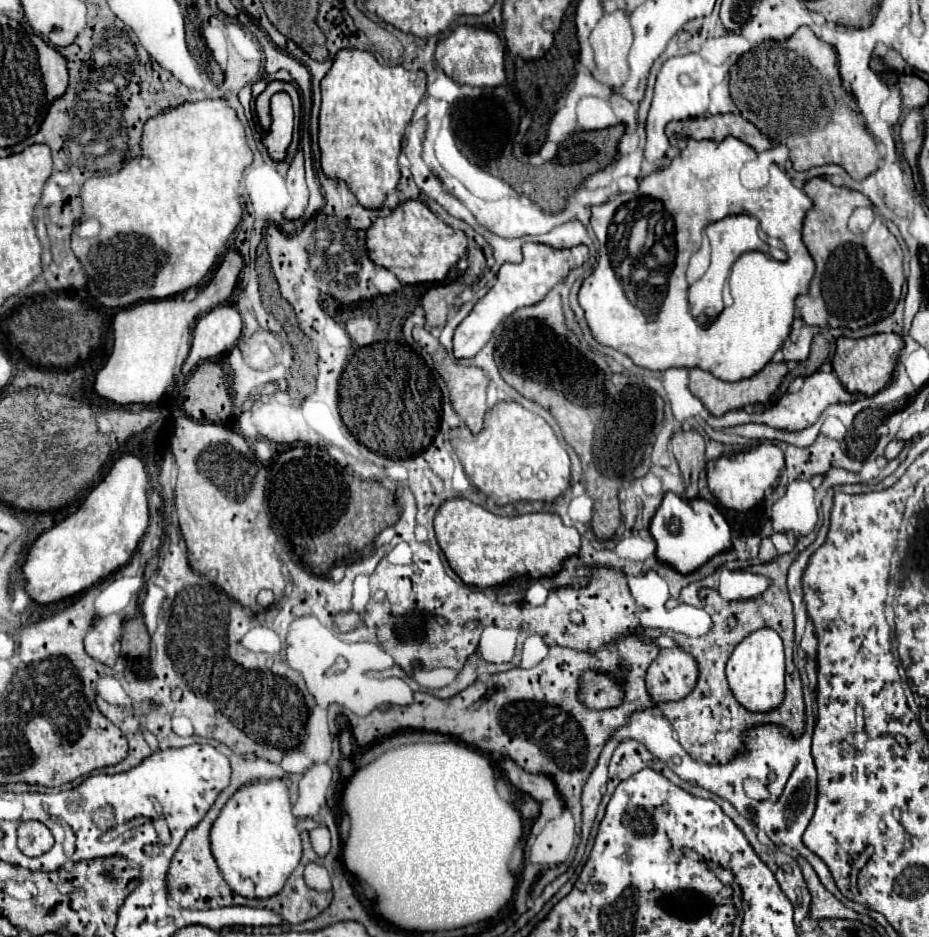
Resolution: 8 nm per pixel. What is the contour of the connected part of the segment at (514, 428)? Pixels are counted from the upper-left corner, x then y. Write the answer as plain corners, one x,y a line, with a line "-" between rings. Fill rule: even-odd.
513,401
497,403
491,411
487,411
485,427
479,435
473,435
465,425
453,429
451,445
455,449
455,455
463,463
467,477
473,481
473,485
481,493
491,497
497,505
507,505
507,503
517,503
517,501
553,501
569,489
571,461
569,461
567,451
559,443
551,425
543,417
521,407
519,403
513,403

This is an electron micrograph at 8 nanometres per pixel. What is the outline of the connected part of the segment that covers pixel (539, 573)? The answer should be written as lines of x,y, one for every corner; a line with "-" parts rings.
447,499
435,515
435,533
441,551
451,569
467,583
477,587
499,585
513,575
531,575
535,579
553,575
561,561
579,551
579,531
565,527
559,515
529,513
517,517
499,517
467,499

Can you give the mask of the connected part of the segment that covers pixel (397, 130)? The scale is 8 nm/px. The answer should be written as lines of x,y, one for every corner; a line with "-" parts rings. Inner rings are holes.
359,49
339,51
329,73
321,81
323,105
319,117
319,147
323,173
347,181
351,193
367,209
379,209
385,203
387,193
393,191
401,179
397,165
401,139
415,107
425,95
425,83
427,77
423,71
407,71
401,65
379,65
373,53

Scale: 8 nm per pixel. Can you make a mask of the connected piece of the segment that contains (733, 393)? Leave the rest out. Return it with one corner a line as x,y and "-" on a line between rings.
769,363
757,375
753,375
749,379
743,379
743,381
737,381
737,383
727,383
723,379
717,379
715,375
711,375
709,371
703,371
703,369
689,369
689,389
695,397
701,399
701,403
711,411
711,415
719,417
727,411
743,409
745,405
767,401
775,393
775,389
779,387
779,383
785,375
787,375
787,365
785,363

